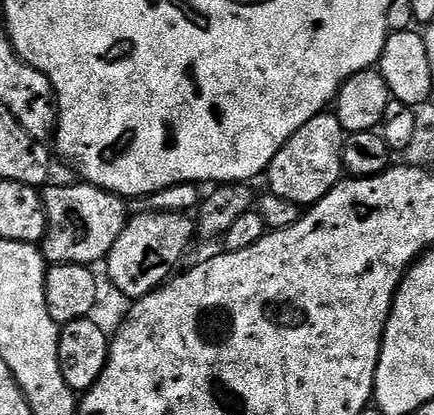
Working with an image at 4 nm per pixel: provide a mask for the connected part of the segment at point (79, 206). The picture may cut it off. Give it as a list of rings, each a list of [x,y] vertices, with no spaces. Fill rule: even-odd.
[[[75,182],[76,184],[49,183],[43,189],[44,209],[46,210],[46,232],[42,241],[44,259],[49,265],[54,264],[83,264],[94,266],[100,260],[107,257],[108,252],[114,246],[118,234],[122,234],[124,225],[130,219],[130,208],[121,197],[112,192],[102,190],[98,186],[87,182]]]

